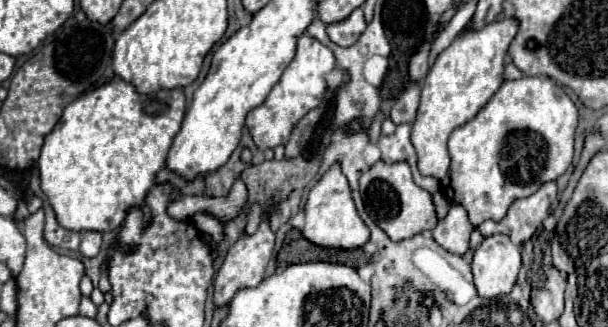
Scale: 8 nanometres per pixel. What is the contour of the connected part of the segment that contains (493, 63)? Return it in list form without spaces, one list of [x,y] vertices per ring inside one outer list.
[[[502,18],[494,20],[482,28],[464,28],[458,32],[458,36],[452,40],[452,44],[442,50],[432,64],[430,72],[424,78],[422,84],[422,100],[418,108],[416,122],[412,124],[412,144],[418,152],[418,170],[424,176],[434,176],[442,180],[448,172],[450,166],[450,156],[448,156],[448,136],[454,128],[466,124],[474,114],[492,98],[492,94],[498,90],[498,86],[504,82],[504,58],[508,54],[508,46],[514,40],[518,32],[518,20],[516,18]]]

